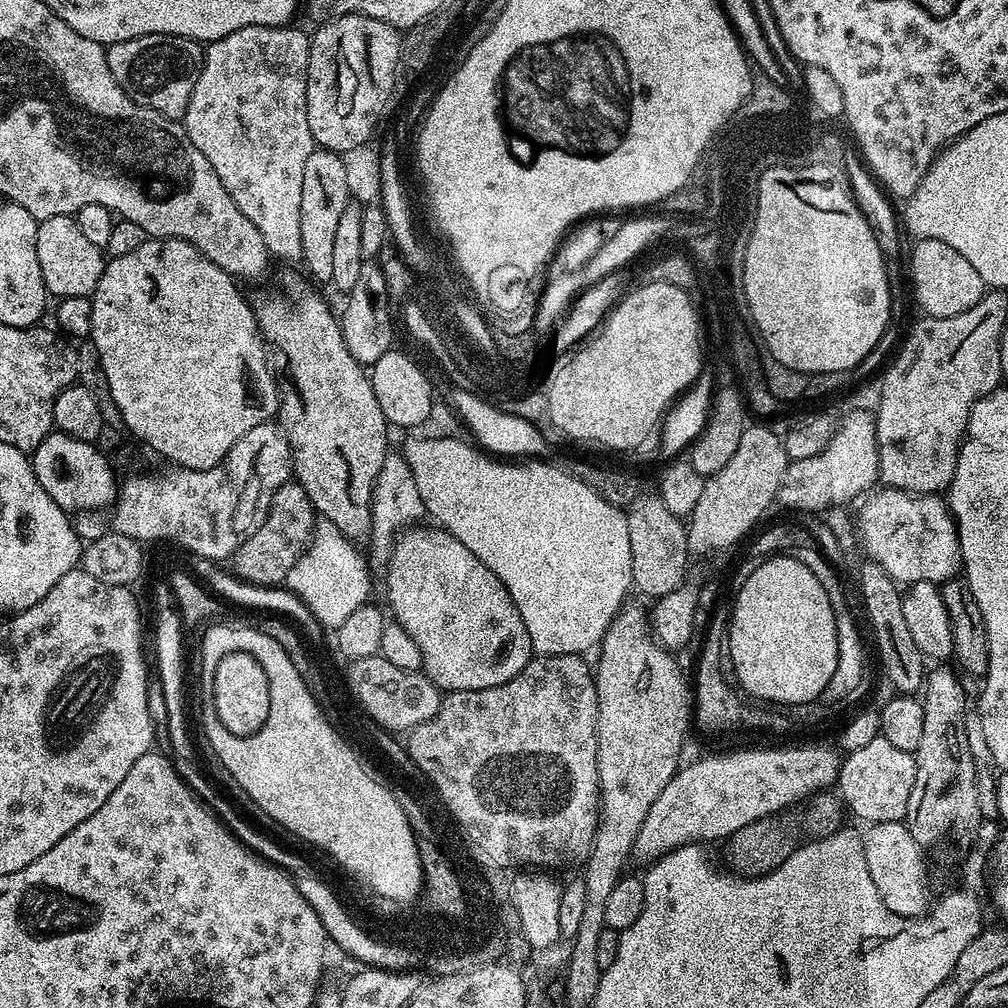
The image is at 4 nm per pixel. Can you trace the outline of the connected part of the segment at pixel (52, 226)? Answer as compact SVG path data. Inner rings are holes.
M75 215L55 216L39 221L36 226L38 266L42 266L42 278L49 293L56 298L70 296L91 297L104 273L105 253L92 245L78 230Z

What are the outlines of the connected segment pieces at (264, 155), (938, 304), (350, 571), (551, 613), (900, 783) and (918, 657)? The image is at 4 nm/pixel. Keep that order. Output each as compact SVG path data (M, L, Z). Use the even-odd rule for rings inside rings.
M242 26L242 30L234 30L226 38L211 41L205 47L204 65L198 82L194 82L182 123L190 142L214 166L214 174L226 186L226 194L234 198L234 206L258 226L269 253L300 262L304 258L302 174L306 174L306 158L310 158L317 142L310 134L310 118L306 118L310 36L307 31L292 27Z
M916 240L912 248L912 288L920 303L921 313L938 318L950 318L970 310L983 298L986 285L978 278L978 270L958 254L958 250L946 246L941 240Z
M321 519L317 523L312 543L300 555L298 562L290 570L286 588L309 608L310 614L325 629L335 630L346 622L358 606L369 603L372 592L372 576L368 573L368 564L359 552L357 545L346 539L342 530L329 520Z
M456 436L426 440L415 438L402 448L402 455L414 474L414 482L418 482L418 494L422 494L425 513L433 516L435 523L444 531L449 532L470 554L474 554L506 586L514 606L518 606L518 614L522 614L522 622L526 622L526 634L530 634L532 650L536 656L557 656L558 654L588 654L603 640L610 622L624 607L629 599L628 588L633 587L632 563L630 562L630 530L628 529L628 517L617 505L606 502L589 484L584 483L579 475L563 472L552 464L536 464L540 462L505 462L500 458L493 458L487 451L479 447L467 444Z
M878 735L874 742L862 746L862 750L854 750L843 757L838 777L838 795L845 809L851 815L853 812L858 819L865 820L865 825L903 821L906 806L910 802L910 790L914 790L915 773L915 755L898 750L898 746L893 746L886 742L884 736Z
M864 562L860 568L860 596L864 599L864 612L868 615L868 624L872 627L872 632L876 635L876 652L880 655L880 664L884 667L884 676L896 687L895 691L900 694L916 694L924 687L924 677L926 675L926 657L922 650L918 650L918 645L914 643L914 637L909 633L909 627L905 623L905 615L902 614L902 588L896 581L882 570L882 566L871 562Z

